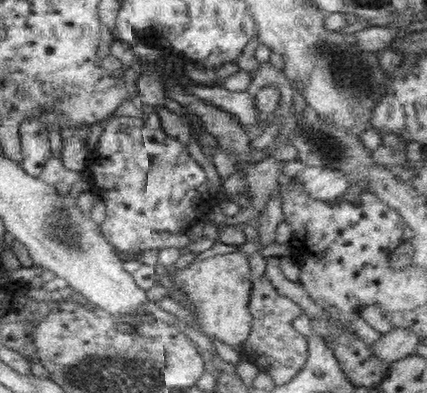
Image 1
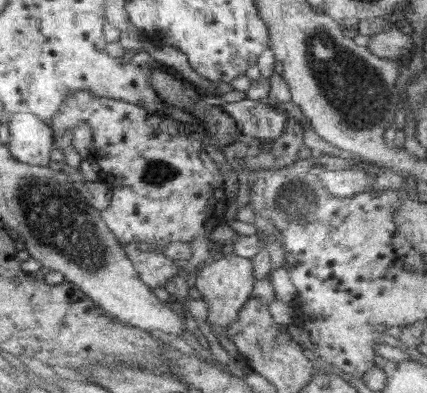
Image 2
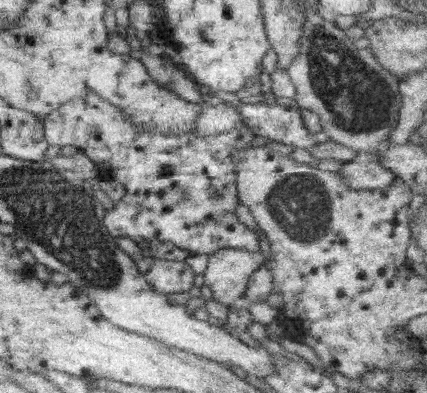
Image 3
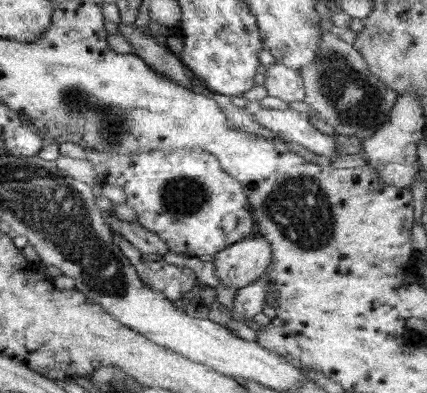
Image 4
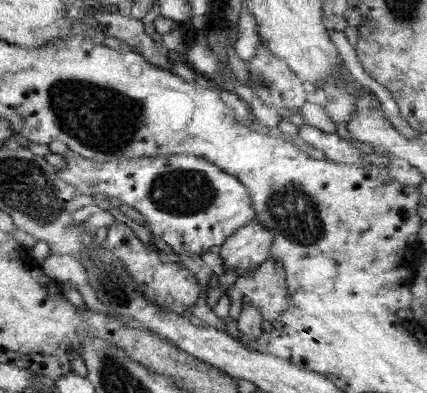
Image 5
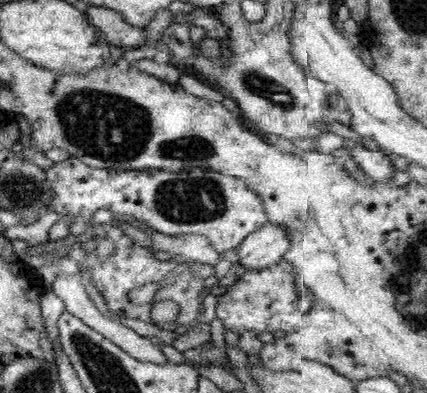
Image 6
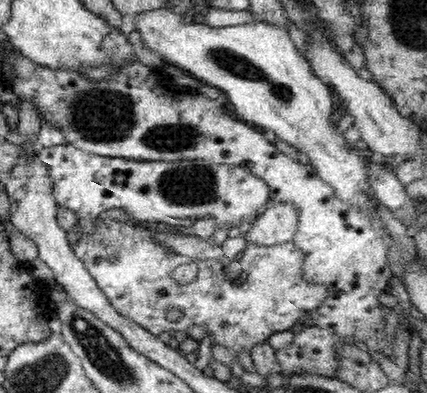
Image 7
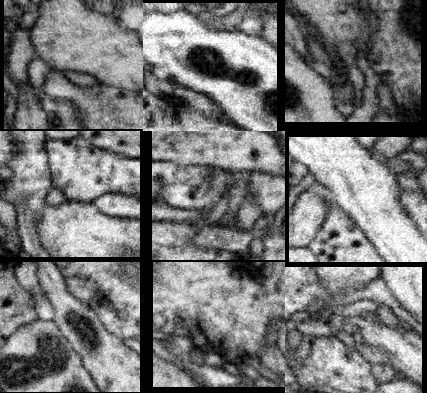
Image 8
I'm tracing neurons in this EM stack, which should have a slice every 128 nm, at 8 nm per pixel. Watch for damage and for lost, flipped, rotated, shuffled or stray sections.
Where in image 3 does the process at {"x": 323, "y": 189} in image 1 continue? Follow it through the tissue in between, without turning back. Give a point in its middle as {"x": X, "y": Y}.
{"x": 364, "y": 171}

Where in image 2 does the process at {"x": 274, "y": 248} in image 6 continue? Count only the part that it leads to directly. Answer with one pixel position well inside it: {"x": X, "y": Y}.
{"x": 225, "y": 285}

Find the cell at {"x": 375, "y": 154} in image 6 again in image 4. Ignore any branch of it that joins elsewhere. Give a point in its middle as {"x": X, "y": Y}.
{"x": 287, "y": 124}

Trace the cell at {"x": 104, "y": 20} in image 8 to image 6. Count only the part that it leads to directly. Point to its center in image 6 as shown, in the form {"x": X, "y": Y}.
{"x": 46, "y": 31}

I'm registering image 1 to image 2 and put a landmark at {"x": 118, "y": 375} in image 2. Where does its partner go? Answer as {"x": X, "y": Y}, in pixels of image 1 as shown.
{"x": 119, "y": 384}

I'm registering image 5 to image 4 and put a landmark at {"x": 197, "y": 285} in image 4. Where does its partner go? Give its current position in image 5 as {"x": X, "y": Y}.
{"x": 203, "y": 288}

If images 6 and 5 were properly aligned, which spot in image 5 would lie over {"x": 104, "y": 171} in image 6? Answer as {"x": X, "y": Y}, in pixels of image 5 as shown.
{"x": 98, "y": 161}

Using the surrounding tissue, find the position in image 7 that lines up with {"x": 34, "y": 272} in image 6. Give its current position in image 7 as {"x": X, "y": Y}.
{"x": 40, "y": 269}

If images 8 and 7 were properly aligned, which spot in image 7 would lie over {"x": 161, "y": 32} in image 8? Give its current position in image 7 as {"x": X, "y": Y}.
{"x": 163, "y": 25}

